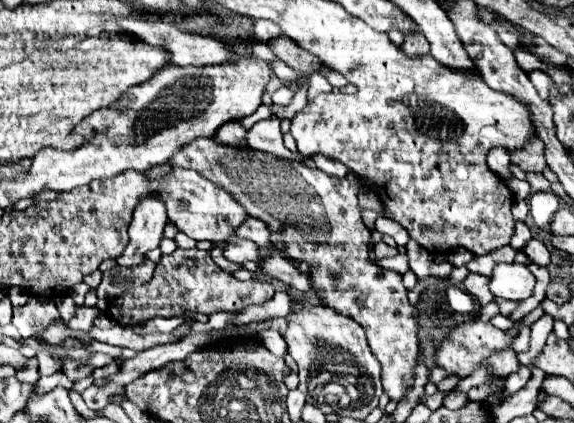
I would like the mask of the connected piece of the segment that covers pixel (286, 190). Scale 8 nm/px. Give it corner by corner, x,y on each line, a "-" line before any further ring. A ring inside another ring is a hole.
197,138
191,142
191,146
181,146
179,152
169,160
173,166
181,168
193,168
201,176
209,178
211,182
219,184
231,196
235,196
247,212
251,212
253,218
259,218
269,224
271,228
271,242
277,250
281,250
287,258
303,260
311,266
311,278
313,278
313,290
343,316
353,318
357,324
363,326
367,334
367,342
371,346
371,352
379,360
383,374
383,388
393,402
401,402
405,392
413,386
415,380
415,366
417,366
417,308
409,304
407,290
403,286
401,274
383,270
379,266
373,266
369,262
369,238
371,232
361,220
361,210
357,204
359,188
355,184
349,184
345,178
333,178
323,174
319,168
309,168
305,164
299,164
295,160
277,158
271,154
263,154
257,150
237,150
231,146
221,146
211,138

